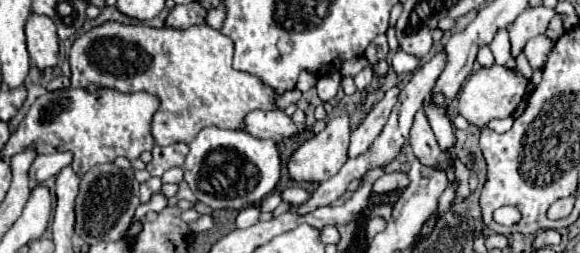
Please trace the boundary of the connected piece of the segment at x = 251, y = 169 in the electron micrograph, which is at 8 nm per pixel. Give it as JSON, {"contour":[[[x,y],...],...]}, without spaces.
{"contour":[[[209,126],[203,128],[197,134],[197,138],[189,144],[189,154],[185,158],[183,172],[185,172],[183,180],[189,184],[191,192],[197,196],[199,202],[205,202],[213,210],[221,210],[221,208],[243,210],[247,206],[259,206],[261,200],[273,192],[281,176],[281,160],[279,160],[277,144],[273,140],[259,140],[241,130],[223,130],[217,126]]]}

